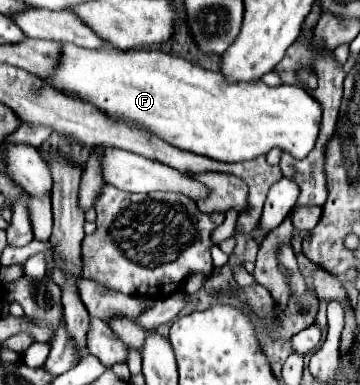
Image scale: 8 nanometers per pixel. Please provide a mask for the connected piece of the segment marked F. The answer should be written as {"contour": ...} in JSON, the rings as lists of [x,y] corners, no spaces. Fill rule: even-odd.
{"contour":[[[62,44],[62,52],[54,72],[40,78],[44,86],[56,88],[64,96],[92,104],[104,112],[112,122],[124,122],[138,130],[156,134],[164,142],[202,154],[222,162],[252,160],[260,154],[268,154],[272,148],[290,152],[294,158],[306,158],[316,144],[322,108],[302,86],[266,86],[260,80],[254,82],[230,82],[220,72],[206,70],[190,60],[172,56],[160,50],[122,50],[112,44],[100,48],[80,48],[76,44]]]}

